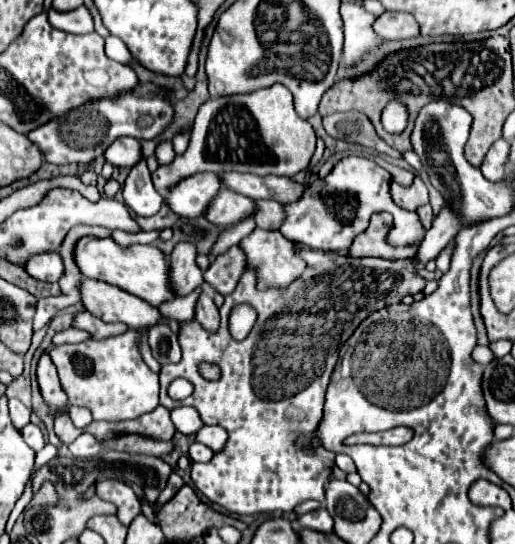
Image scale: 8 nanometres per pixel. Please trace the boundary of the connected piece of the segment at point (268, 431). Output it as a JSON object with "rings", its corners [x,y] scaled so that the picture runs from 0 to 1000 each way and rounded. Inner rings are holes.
{"rings":[[[579,456],[575,467],[583,467],[583,474],[590,474],[594,493],[590,493],[590,504],[583,504],[583,511],[579,511],[575,518],[567,518],[567,526],[559,526],[559,529],[551,529],[551,533],[536,533],[536,529],[520,529],[520,533],[513,533],[513,537],[497,533],[497,496],[478,496],[478,500],[470,504],[470,511],[466,511],[458,533],[454,533],[450,540],[439,544],[435,563],[427,566],[431,596],[427,596],[427,607],[423,607],[419,614],[408,614],[408,610],[392,607],[392,599],[388,599],[381,588],[361,592],[361,596],[350,596],[350,618],[346,618],[346,625],[350,625],[350,640],[353,640],[353,662],[350,662],[350,669],[322,669],[322,673],[315,673],[315,684],[311,684],[311,743],[315,743],[315,746],[322,746],[326,754],[334,754],[334,750],[342,750],[342,746],[353,746],[353,743],[377,746],[377,750],[388,757],[396,779],[423,779],[423,783],[431,783],[431,787],[443,790],[447,809],[443,809],[443,816],[435,820],[431,831],[419,831],[416,842],[412,842],[408,849],[400,849],[400,853],[384,853],[384,849],[373,853],[373,886],[377,886],[377,893],[381,893],[408,923],[416,923],[416,926],[439,934],[443,941],[470,945],[470,949],[505,945],[505,941],[532,941],[532,938],[567,941],[579,926],[586,926],[586,923],[594,923],[594,919],[621,919],[621,923],[629,923],[629,893],[633,893],[633,886],[641,882],[641,871],[645,871],[649,835],[610,816],[610,790],[614,790],[617,779],[621,779],[621,761],[625,761],[625,743],[629,743],[631,737],[633,710],[637,710],[641,688],[645,688],[645,680],[649,680],[649,669],[652,669],[652,662],[656,662],[656,643],[660,643],[664,629],[672,629],[672,625],[683,618],[683,610],[695,603],[695,596],[699,596],[707,585],[715,585],[722,574],[746,566],[746,563],[753,563],[753,559],[781,555],[781,548],[784,548],[788,540],[800,540],[800,544],[804,544],[804,540],[819,537],[823,526],[827,526],[827,515],[808,500],[808,493],[800,489],[800,478],[796,478],[796,474],[788,474],[788,478],[683,474],[683,471],[637,467],[637,463],[621,463],[621,460],[598,460],[598,456]],[[458,559],[485,559],[485,563],[501,574],[501,592],[493,596],[489,610],[485,610],[474,625],[466,625],[466,629],[454,625],[454,621],[447,618],[447,610],[443,610],[443,581],[447,581],[447,574],[450,574],[450,566],[454,566]],[[392,665],[400,665],[400,669],[419,669],[419,673],[427,676],[427,699],[400,699],[400,695],[392,695],[392,688],[388,688],[388,680],[384,680],[384,673],[388,673]],[[342,695],[361,695],[361,699],[369,699],[369,702],[377,706],[373,728],[357,732],[357,735],[334,735],[334,732],[326,728],[326,706],[330,706],[334,699],[342,699]]]}

